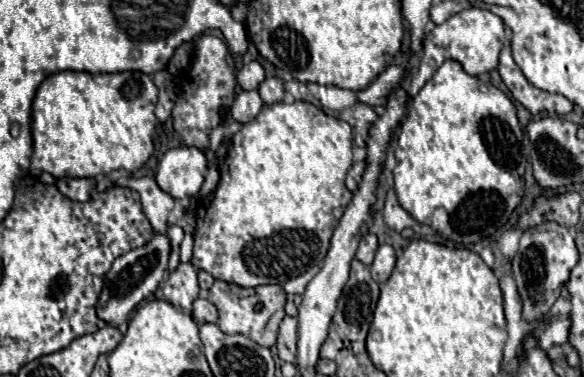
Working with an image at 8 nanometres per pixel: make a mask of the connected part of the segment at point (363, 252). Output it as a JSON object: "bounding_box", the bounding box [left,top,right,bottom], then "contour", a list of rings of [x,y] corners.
{"bounding_box":[356,233,376,265],"contour":[[[366,233],[362,239],[360,239],[360,247],[358,247],[358,253],[356,253],[356,259],[362,261],[364,265],[370,265],[372,259],[374,259],[374,253],[376,253],[376,235],[372,233]]]}

